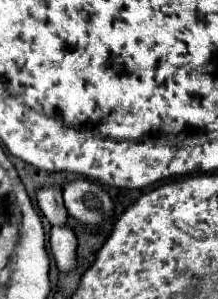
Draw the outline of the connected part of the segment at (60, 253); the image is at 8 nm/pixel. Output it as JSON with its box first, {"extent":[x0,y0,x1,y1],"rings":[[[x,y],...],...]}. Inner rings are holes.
{"extent":[50,227,76,273],"rings":[[[52,227],[50,251],[60,271],[68,273],[76,267],[76,237],[70,227]]]}

